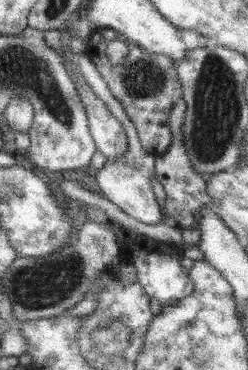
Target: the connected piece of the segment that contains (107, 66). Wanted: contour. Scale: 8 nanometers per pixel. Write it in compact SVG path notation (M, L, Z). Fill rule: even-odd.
M101 27L89 41L88 55L97 64L112 93L123 103L131 120L139 131L146 150L156 156L165 154L174 142L170 125L171 111L175 103L183 99L183 85L178 74L178 63L167 54L153 54L141 45L128 40L124 34L111 28ZM115 40L129 43L129 56L123 64L110 60L108 48Z

